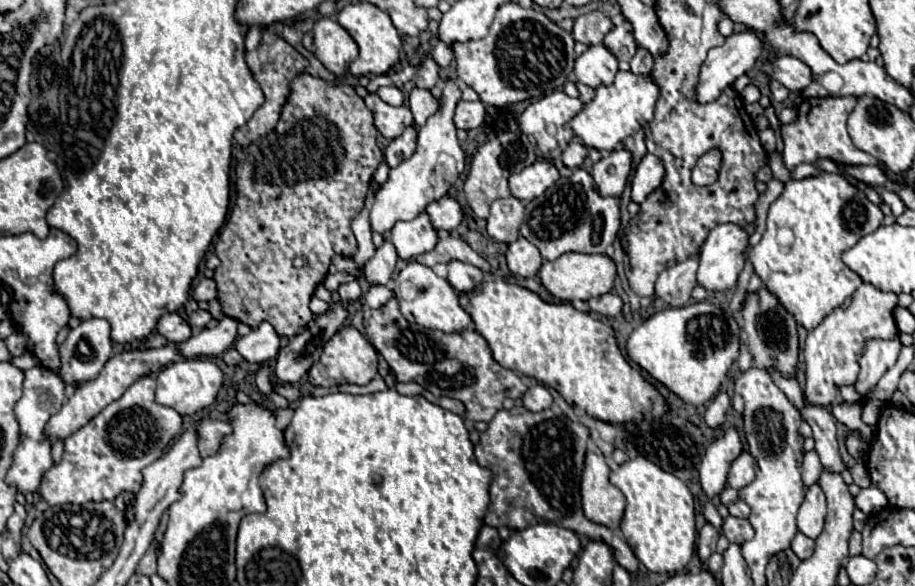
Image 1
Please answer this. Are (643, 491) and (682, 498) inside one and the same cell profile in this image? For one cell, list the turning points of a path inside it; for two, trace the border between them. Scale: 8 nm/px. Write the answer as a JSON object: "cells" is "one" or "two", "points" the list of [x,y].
{"cells":"one","points":[[670,505]]}

